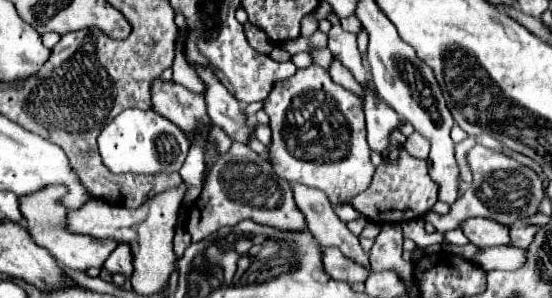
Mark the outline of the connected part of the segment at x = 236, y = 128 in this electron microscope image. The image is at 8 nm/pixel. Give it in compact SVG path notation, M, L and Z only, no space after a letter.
M193 65L199 79L205 83L205 103L207 103L207 115L209 121L217 127L221 127L231 141L249 145L249 141L255 137L255 125L249 123L241 101L237 101L223 85L217 81L217 75L213 69L205 65Z

